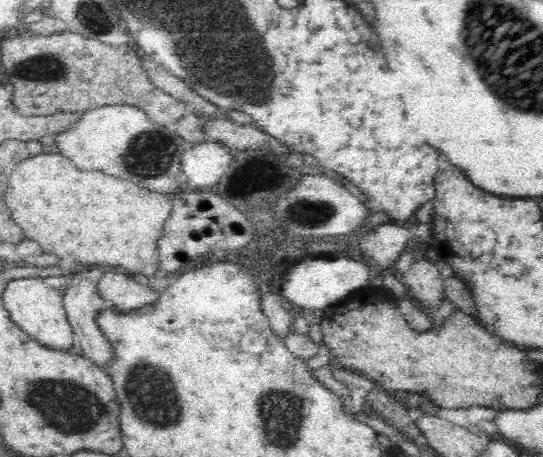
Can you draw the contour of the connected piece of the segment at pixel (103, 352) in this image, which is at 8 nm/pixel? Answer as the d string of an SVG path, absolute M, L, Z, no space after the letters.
M82 279L78 286L67 284L62 293L63 305L72 330L80 340L82 355L104 369L114 360L114 347L96 323L96 316L108 305L99 295L97 284Z

